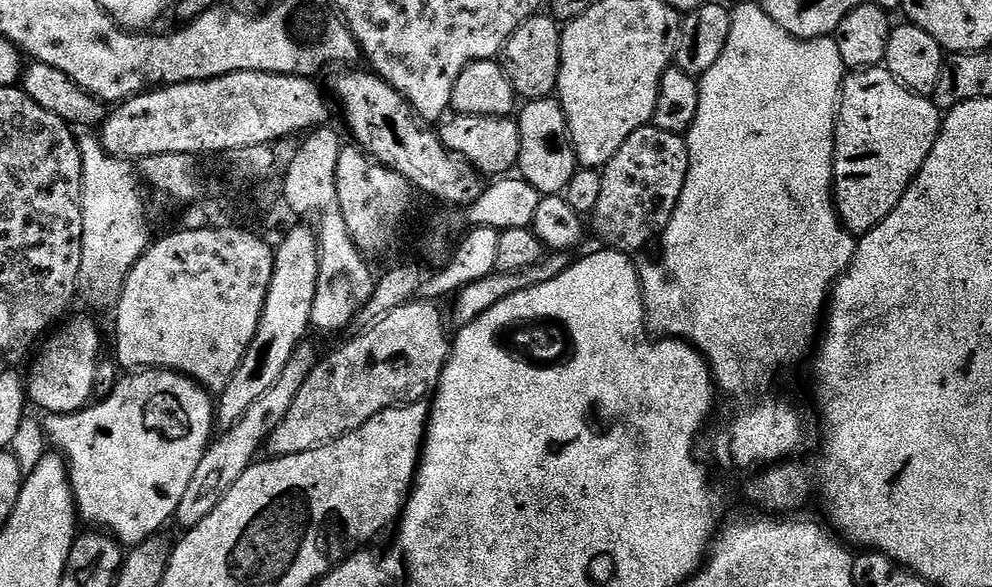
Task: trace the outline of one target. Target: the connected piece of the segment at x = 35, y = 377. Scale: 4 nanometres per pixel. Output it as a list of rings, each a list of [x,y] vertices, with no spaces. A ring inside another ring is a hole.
[[[84,316],[71,320],[61,323],[43,341],[40,357],[31,361],[32,373],[26,376],[29,401],[48,412],[78,411],[87,402],[88,396],[90,400],[96,386],[96,366],[101,355],[96,324]]]

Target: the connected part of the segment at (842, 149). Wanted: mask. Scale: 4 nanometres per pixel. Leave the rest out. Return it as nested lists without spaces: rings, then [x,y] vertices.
[[[887,67],[861,68],[845,75],[844,85],[840,88],[840,107],[836,117],[836,145],[832,159],[834,177],[834,199],[836,213],[844,227],[859,238],[865,236],[874,226],[878,226],[902,202],[906,190],[926,162],[930,150],[940,133],[942,123],[941,109],[931,99],[911,92],[905,84],[900,84]]]

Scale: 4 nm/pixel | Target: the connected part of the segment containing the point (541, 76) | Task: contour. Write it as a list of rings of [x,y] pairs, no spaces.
[[[537,14],[522,21],[514,30],[514,34],[510,34],[498,57],[498,63],[504,68],[506,78],[510,78],[510,86],[524,102],[552,96],[558,82],[562,62],[562,28],[551,15],[544,15]]]

